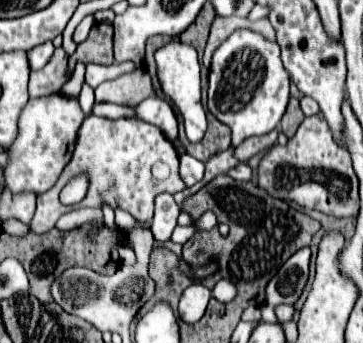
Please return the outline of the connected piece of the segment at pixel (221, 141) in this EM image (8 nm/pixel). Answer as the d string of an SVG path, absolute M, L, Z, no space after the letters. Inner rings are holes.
M210 121L208 131L206 131L206 135L202 139L202 151L194 149L194 145L190 147L190 143L184 143L184 145L188 145L190 153L200 157L200 161L208 161L210 157L214 157L214 155L218 155L218 153L222 153L222 151L226 151L230 147L230 133L228 133L228 127L224 127L222 123L218 123L218 121L212 123Z

